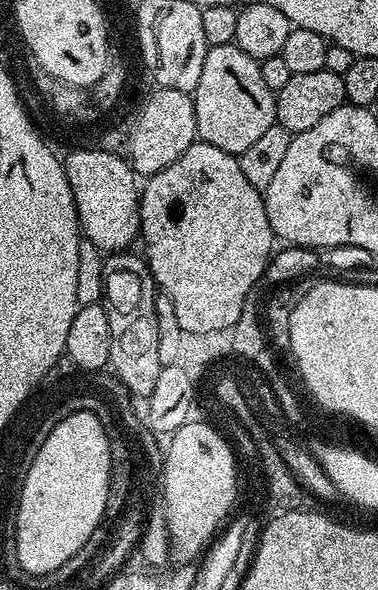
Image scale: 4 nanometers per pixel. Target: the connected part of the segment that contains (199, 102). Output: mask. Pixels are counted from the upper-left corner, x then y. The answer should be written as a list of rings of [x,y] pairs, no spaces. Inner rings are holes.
[[[234,43],[207,50],[200,81],[192,94],[198,139],[216,145],[216,149],[224,149],[229,155],[242,155],[269,127],[275,126],[275,92],[264,85],[259,60],[248,57]]]

